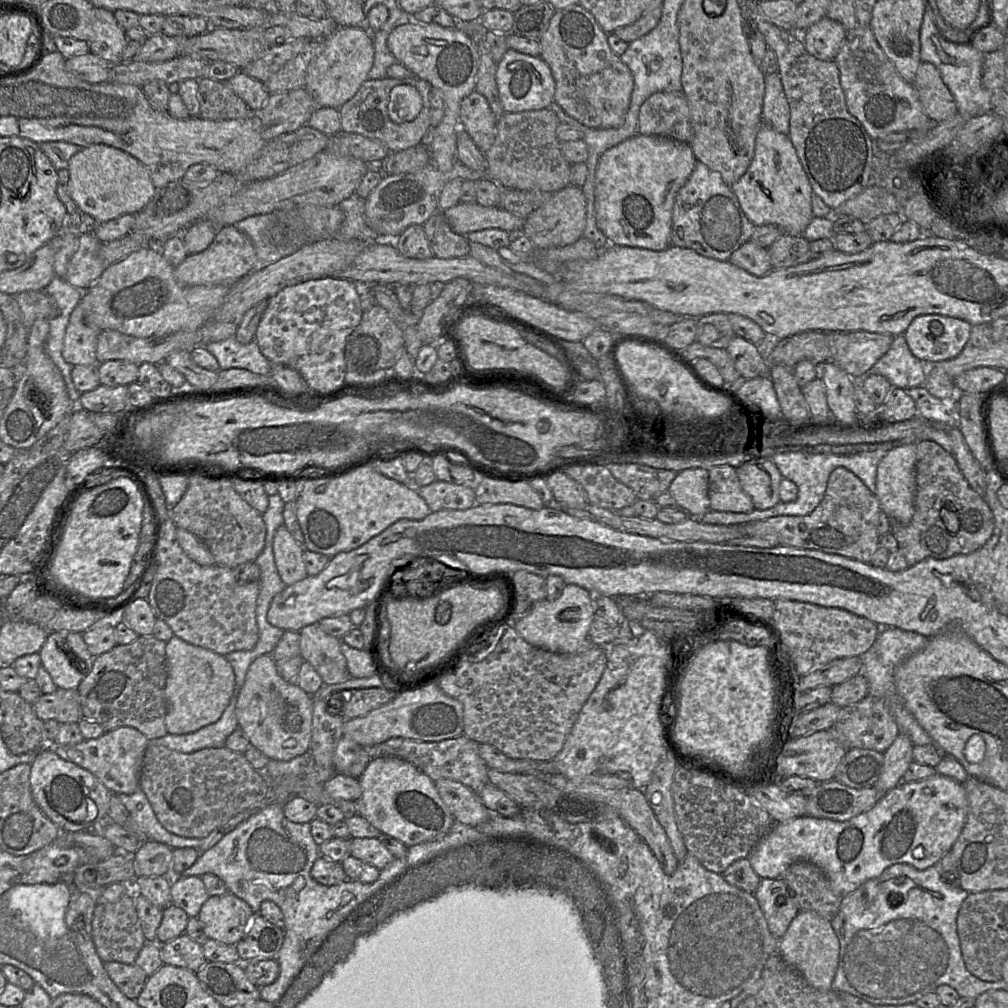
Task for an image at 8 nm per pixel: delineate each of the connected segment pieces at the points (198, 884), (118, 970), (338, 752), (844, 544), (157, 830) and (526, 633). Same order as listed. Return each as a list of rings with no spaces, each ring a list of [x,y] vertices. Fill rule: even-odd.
[[[174,876],[170,892],[171,903],[183,909],[189,917],[197,917],[209,898],[200,876]]]
[[[105,962],[104,968],[119,990],[130,999],[136,999],[142,991],[148,975],[135,963]]]
[[[342,737],[334,751],[333,767],[339,774],[359,778],[371,760],[364,747],[349,738]]]
[[[838,467],[829,476],[820,504],[805,516],[776,516],[743,524],[744,536],[774,537],[780,545],[814,549],[870,563],[879,546],[877,518],[881,511],[875,494],[853,472]]]
[[[139,788],[133,794],[117,794],[119,800],[129,812],[129,829],[127,830],[144,835],[147,840],[167,844],[171,848],[193,847],[194,849],[199,849],[202,839],[185,838],[168,832],[160,824],[151,805],[144,804],[142,800],[139,801],[141,791]],[[135,802],[138,807],[141,804],[142,808],[136,807]]]
[[[566,584],[557,599],[534,602],[531,612],[513,626],[534,647],[559,654],[580,654],[593,646],[589,639],[589,629],[594,619],[594,594],[578,585]]]

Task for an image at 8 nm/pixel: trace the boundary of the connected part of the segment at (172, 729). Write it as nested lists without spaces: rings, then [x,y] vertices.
[[[177,636],[166,643],[165,685],[168,734],[193,733],[220,719],[229,705],[235,686],[235,674],[225,656],[211,650],[189,644]]]

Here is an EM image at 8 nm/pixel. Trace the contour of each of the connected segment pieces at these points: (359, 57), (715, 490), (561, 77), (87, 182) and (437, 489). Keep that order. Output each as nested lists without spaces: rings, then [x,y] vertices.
[[[340,26],[323,41],[324,49],[310,61],[307,67],[304,87],[318,107],[339,109],[368,79],[375,58],[374,41],[369,30],[352,26]]]
[[[720,465],[709,470],[710,510],[748,513],[754,510],[751,497],[743,490],[736,468]]]
[[[579,3],[576,5],[568,6],[561,10],[556,10],[553,17],[551,18],[546,30],[541,36],[540,40],[541,47],[541,55],[540,57],[546,62],[549,66],[553,78],[555,80],[555,93],[554,93],[554,102],[556,102],[569,116],[576,119],[579,123],[591,127],[591,128],[599,128],[599,129],[608,129],[608,128],[617,128],[620,127],[626,117],[631,94],[634,86],[634,80],[631,71],[627,67],[625,63],[622,62],[620,56],[615,54],[610,48],[607,41],[607,33],[605,33],[602,28],[597,23],[594,16],[584,9]]]
[[[105,144],[83,147],[68,164],[68,191],[78,210],[92,216],[97,223],[124,214],[136,215],[153,197],[156,187],[147,167],[127,152]]]
[[[435,480],[417,489],[429,509],[433,512],[442,509],[466,510],[476,504],[475,491],[466,484],[454,484]]]

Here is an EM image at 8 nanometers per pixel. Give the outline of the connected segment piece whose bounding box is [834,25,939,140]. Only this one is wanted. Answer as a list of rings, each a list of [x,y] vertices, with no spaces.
[[[857,25],[852,30],[847,31],[834,61],[839,69],[840,84],[845,95],[847,109],[862,124],[873,140],[893,132],[930,129],[933,123],[939,123],[931,122],[925,113],[913,83],[905,81],[899,75],[893,63],[878,44],[870,26]]]

